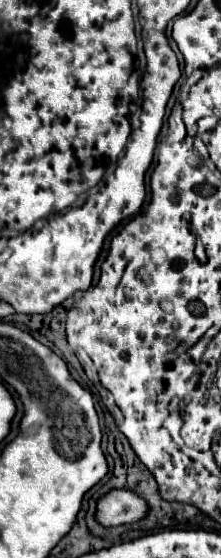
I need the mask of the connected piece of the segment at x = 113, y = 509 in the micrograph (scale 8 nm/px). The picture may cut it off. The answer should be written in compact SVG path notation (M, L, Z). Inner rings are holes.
M112 491L98 501L98 521L106 527L124 525L142 519L146 513L146 503L130 491Z

